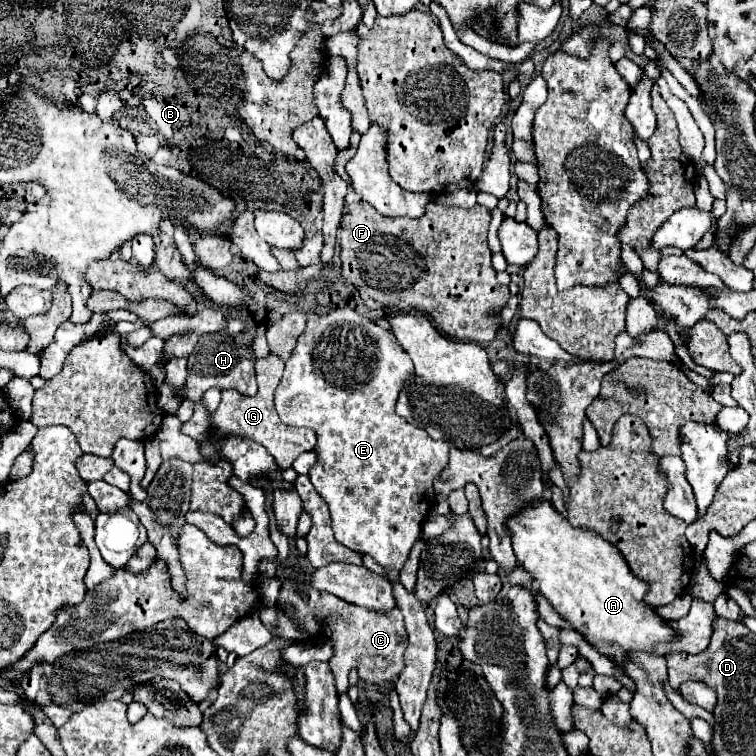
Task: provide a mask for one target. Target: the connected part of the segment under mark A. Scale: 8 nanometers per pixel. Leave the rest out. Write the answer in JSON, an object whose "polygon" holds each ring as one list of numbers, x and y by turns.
{"polygon":[[547,500,527,506,507,528,519,564,533,574,539,592,571,628,615,664,625,664,629,652,655,654,659,644,681,636,645,602,649,584,633,574,621,552,595,532,573,528]]}

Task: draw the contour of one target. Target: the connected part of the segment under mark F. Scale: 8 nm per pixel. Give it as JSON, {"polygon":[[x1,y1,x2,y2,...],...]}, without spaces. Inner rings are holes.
{"polygon":[[435,202,427,204,421,218,387,218,367,204,351,204,341,220,341,272,359,290,367,308,395,310,427,316,445,336,463,342,491,342,497,334,495,324,487,320,489,310,499,310,511,298,509,286,501,286,491,266,487,230,491,212,483,206,447,208]]}

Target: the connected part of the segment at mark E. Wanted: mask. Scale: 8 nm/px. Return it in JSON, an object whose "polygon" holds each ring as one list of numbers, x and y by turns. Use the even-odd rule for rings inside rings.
{"polygon":[[349,308,333,310,327,316,309,316,307,328,299,336,299,342,291,352,283,378,275,390,275,410,283,424,309,426,317,432,315,450,319,458,309,470,309,478,329,506,335,538,359,554,373,556,387,570,387,578,393,582,395,600,405,616,405,628,409,634,405,668,395,682,395,690,399,694,405,720,415,732,419,726,421,708,425,704,427,686,437,664,437,640,433,628,427,622,423,604,401,586,399,572,419,538,417,534,423,532,423,522,431,512,431,504,435,504,433,482,449,464,451,444,447,440,433,440,423,428,413,426,405,418,397,416,395,402,403,386,411,384,413,380,415,370,411,358,403,348,399,348,399,342,389,328,381,328,367,316,361,316]]}

